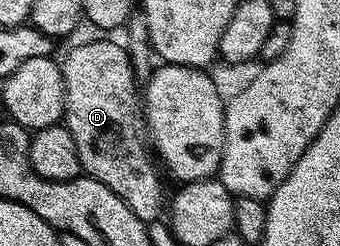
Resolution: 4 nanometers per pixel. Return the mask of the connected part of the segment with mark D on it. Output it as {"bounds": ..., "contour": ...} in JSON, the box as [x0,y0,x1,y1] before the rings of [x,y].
{"bounds":[62,42,166,224],"contour":[[[84,42],[62,58],[62,69],[62,122],[70,136],[74,136],[74,144],[78,144],[83,173],[106,184],[106,188],[110,188],[110,192],[114,192],[114,196],[118,196],[118,200],[138,216],[138,220],[146,224],[161,221],[166,210],[166,194],[164,198],[164,186],[156,171],[157,163],[150,150],[148,155],[136,127],[138,81],[125,47],[120,42]]]}

